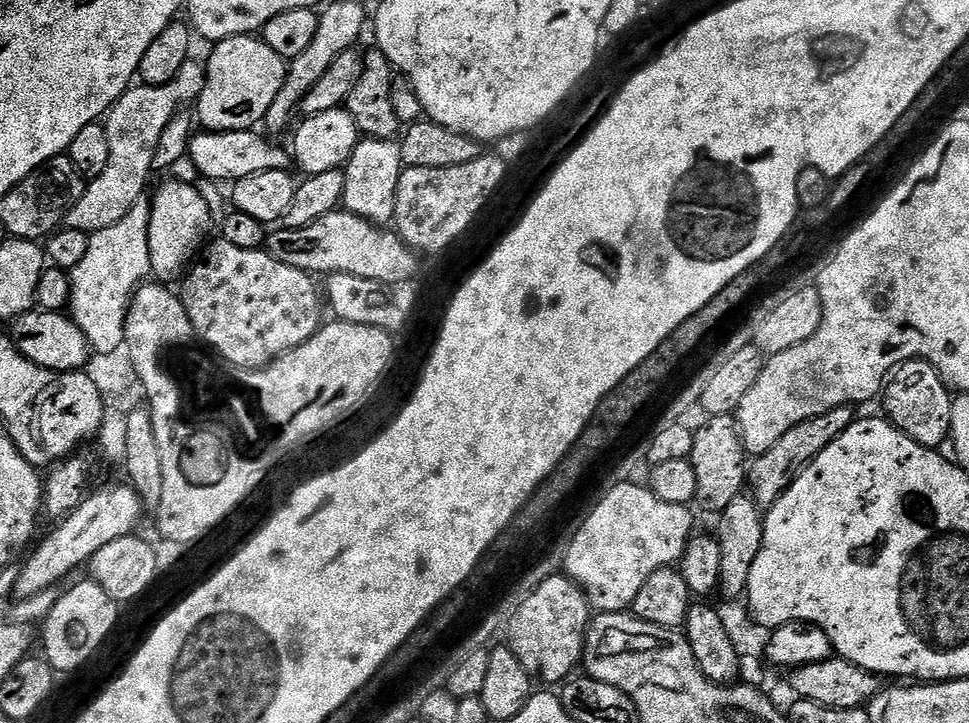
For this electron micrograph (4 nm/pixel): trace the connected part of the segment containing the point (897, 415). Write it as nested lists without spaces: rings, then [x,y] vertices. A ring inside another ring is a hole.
[[[908,360],[891,373],[882,392],[883,415],[891,420],[914,442],[927,448],[939,449],[940,443],[949,439],[952,431],[953,393],[929,360]]]

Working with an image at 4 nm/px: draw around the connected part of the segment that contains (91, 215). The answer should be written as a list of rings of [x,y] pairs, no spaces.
[[[189,58],[178,70],[176,79],[162,86],[140,84],[128,89],[122,98],[108,111],[103,121],[106,138],[110,138],[110,162],[106,162],[106,170],[98,174],[98,178],[88,180],[82,198],[66,214],[64,224],[74,230],[82,230],[89,234],[98,230],[106,230],[106,226],[114,226],[121,218],[130,214],[130,206],[134,202],[145,199],[144,187],[148,179],[154,176],[152,163],[154,150],[158,150],[158,141],[162,138],[162,130],[170,126],[175,116],[181,115],[187,106],[195,105],[202,90],[206,86],[205,65]]]

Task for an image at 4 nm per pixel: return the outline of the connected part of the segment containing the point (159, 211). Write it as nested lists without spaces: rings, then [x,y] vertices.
[[[178,180],[164,183],[155,198],[152,198],[151,206],[149,235],[151,273],[159,283],[174,284],[174,281],[177,283],[183,277],[185,270],[193,261],[199,249],[200,239],[213,227],[209,206],[195,185],[190,186]]]

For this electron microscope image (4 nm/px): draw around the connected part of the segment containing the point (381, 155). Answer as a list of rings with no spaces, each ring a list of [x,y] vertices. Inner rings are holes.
[[[362,138],[343,167],[346,178],[343,211],[366,218],[371,224],[391,225],[396,218],[398,178],[404,173],[405,167],[402,150],[396,140]]]

